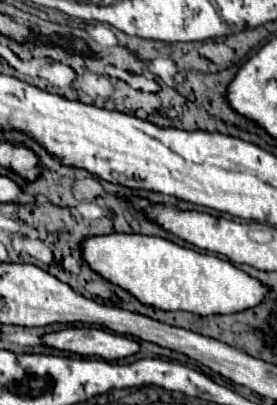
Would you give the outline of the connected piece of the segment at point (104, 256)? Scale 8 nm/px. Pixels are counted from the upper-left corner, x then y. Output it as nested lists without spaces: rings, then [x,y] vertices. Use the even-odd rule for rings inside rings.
[[[109,234],[87,238],[83,258],[105,280],[131,292],[141,304],[161,310],[187,310],[199,316],[233,314],[261,302],[261,282],[235,268],[229,260],[199,254],[175,242],[141,234]]]

